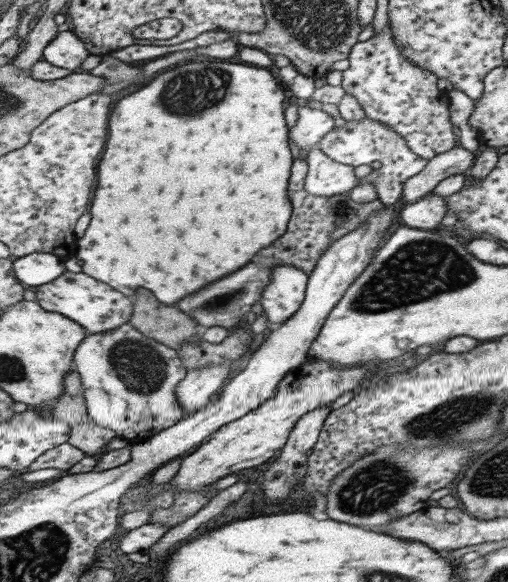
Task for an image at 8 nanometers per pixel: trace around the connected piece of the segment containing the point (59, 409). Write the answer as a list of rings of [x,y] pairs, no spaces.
[[[77,370],[67,374],[63,396],[45,410],[49,416],[70,423],[74,433],[69,443],[85,451],[87,456],[95,456],[95,453],[99,453],[104,446],[118,437],[112,429],[100,427],[93,421],[87,409],[83,379]]]

